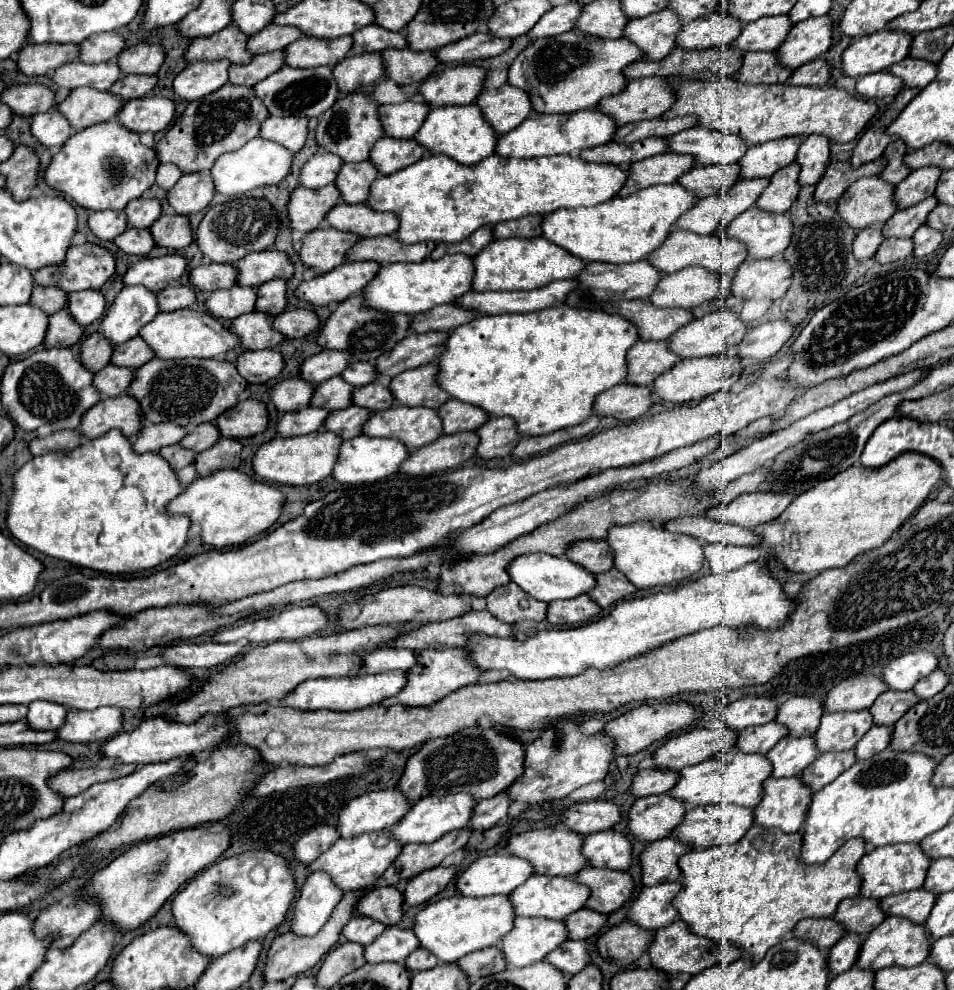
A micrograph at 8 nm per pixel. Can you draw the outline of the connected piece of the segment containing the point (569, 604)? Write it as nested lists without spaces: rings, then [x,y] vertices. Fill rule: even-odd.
[[[582,594],[572,600],[554,600],[548,604],[548,622],[550,624],[566,624],[566,626],[580,626],[594,618],[598,618],[602,608],[590,600],[588,594]]]

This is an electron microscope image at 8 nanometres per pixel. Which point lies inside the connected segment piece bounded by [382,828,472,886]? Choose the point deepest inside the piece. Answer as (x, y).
(415, 858)

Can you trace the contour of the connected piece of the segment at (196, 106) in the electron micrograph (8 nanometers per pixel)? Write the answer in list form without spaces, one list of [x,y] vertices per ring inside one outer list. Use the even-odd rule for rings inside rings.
[[[224,84],[218,92],[212,92],[200,100],[194,100],[186,106],[186,110],[174,120],[164,138],[154,146],[154,152],[160,164],[172,162],[184,174],[210,170],[214,160],[220,154],[234,152],[244,146],[244,142],[252,140],[260,132],[262,120],[268,116],[268,110],[254,96],[252,88],[240,88],[232,84]]]

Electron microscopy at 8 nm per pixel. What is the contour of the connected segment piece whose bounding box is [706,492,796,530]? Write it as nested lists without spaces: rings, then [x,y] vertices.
[[[784,492],[740,494],[732,504],[714,506],[706,511],[706,515],[719,522],[738,524],[738,526],[754,530],[758,524],[778,518],[790,506],[794,498],[796,494],[792,492],[788,494]]]

